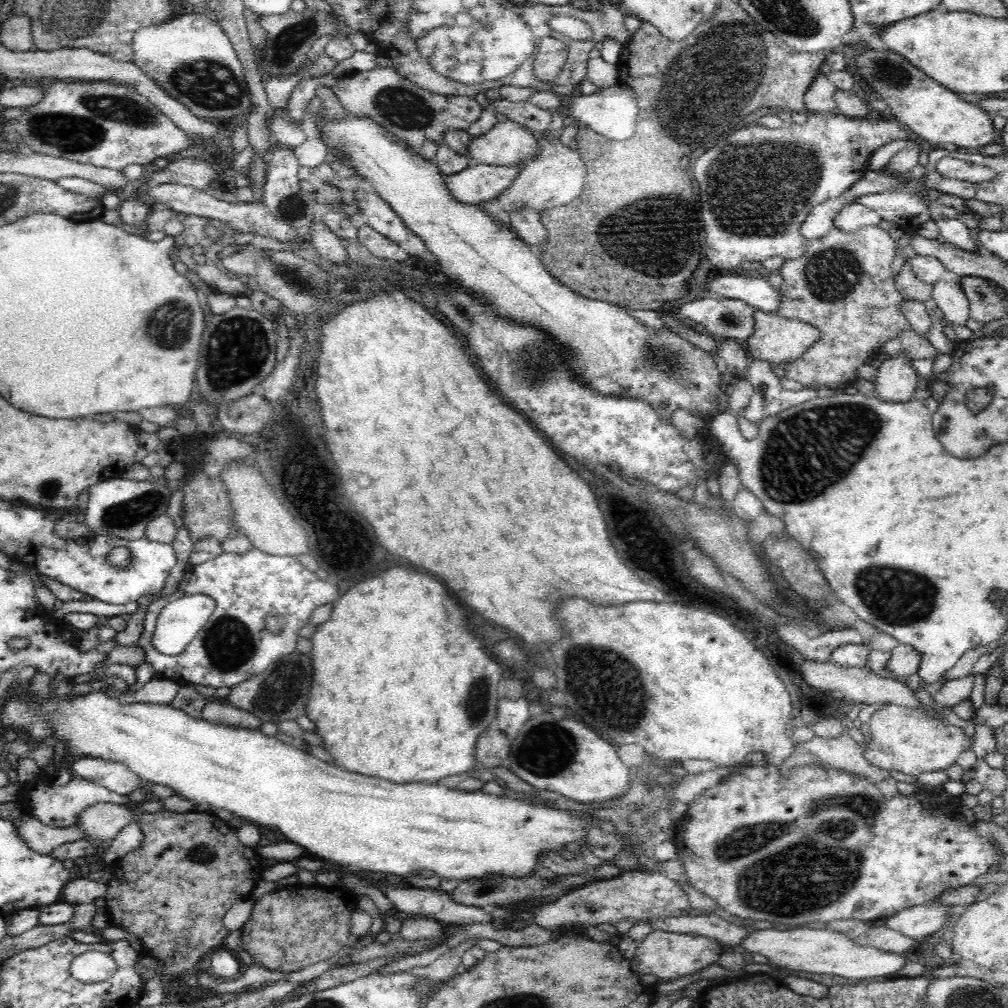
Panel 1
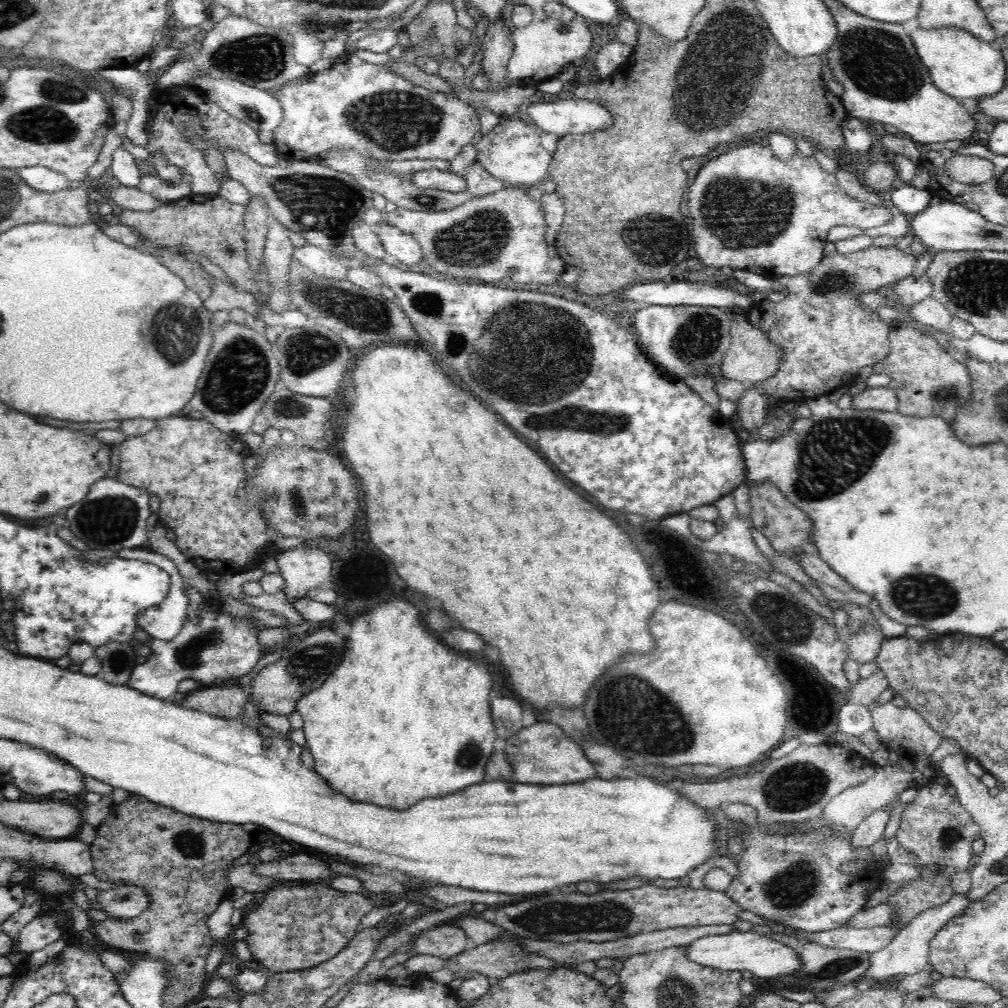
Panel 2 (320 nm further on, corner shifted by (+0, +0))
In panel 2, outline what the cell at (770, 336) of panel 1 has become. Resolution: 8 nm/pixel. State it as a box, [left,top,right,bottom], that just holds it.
[717,314,782,385]

